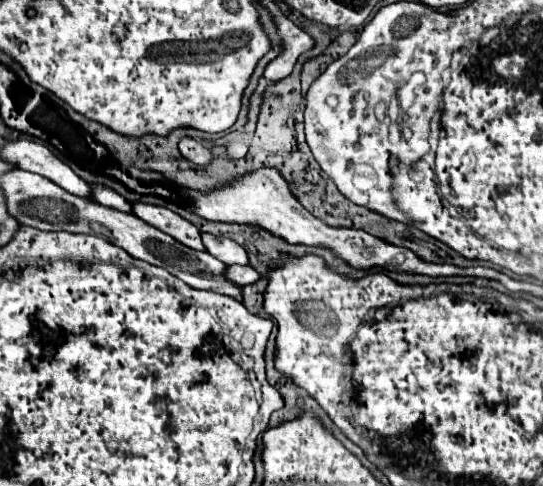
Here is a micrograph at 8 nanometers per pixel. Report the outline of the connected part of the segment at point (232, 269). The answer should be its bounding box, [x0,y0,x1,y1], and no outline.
[223,264,259,286]

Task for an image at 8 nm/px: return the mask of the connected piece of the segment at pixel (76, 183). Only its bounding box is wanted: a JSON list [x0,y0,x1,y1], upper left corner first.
[1,140,91,196]

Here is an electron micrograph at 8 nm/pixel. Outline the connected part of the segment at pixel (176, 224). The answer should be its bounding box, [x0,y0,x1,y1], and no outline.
[131,202,205,250]

